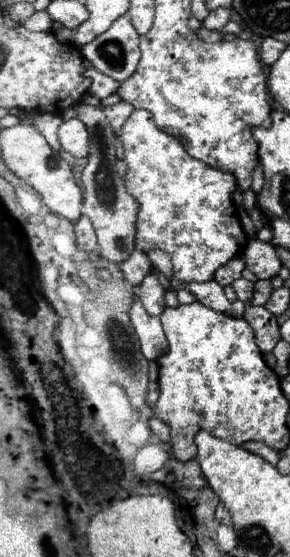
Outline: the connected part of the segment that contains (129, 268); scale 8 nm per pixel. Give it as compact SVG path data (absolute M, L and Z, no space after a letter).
M134 250L128 260L124 260L124 262L118 264L118 268L120 268L120 272L124 274L124 278L136 286L142 283L144 274L150 272L152 264L150 264L150 260L148 260L148 256L146 256L144 252Z

